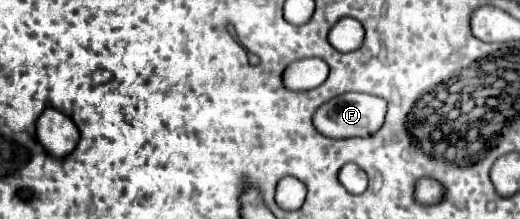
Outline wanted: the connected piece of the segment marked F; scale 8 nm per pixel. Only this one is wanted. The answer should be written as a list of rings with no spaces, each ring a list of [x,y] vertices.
[[[343,93],[317,109],[315,127],[333,139],[367,137],[375,133],[385,119],[387,101],[367,93]]]

